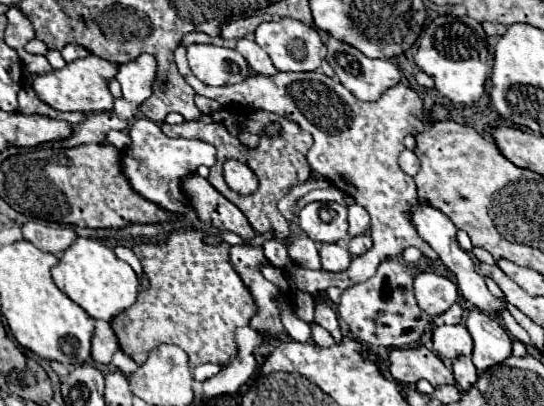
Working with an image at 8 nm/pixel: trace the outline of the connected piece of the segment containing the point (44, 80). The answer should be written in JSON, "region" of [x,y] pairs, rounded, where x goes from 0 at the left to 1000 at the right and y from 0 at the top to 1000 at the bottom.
{"region":[[[164,135],[156,145],[142,145],[127,160],[119,160],[116,170],[94,175],[86,185],[72,185],[61,200],[61,219],[68,229],[68,239],[94,259],[105,273],[149,273],[149,278],[189,278],[189,273],[204,273],[208,268],[208,234],[200,224],[200,190],[208,190],[215,180],[215,160],[200,155],[186,140]]]}

